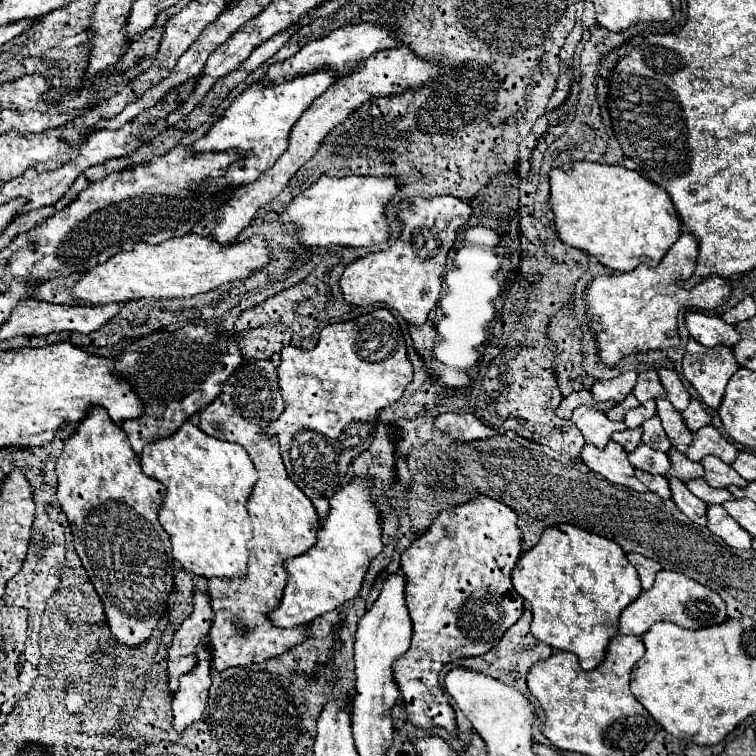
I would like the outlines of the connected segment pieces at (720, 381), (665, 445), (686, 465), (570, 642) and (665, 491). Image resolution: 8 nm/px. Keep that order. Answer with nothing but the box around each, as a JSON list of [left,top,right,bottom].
[[682,337,738,409],[642,417,670,451],[666,447,704,483],[512,523,642,671],[636,469,670,499]]

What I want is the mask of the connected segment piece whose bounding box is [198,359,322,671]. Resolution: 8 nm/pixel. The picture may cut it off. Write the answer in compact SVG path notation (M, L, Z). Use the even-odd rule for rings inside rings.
M272 361L242 363L224 383L222 393L200 413L200 429L220 441L242 445L260 475L252 497L248 499L248 513L254 523L254 537L250 541L248 577L244 579L210 579L208 595L212 599L212 633L208 633L216 671L230 669L232 665L264 663L272 657L306 641L306 625L282 629L272 625L268 613L280 605L286 587L284 561L298 557L316 545L316 531L322 521L308 501L308 497L288 477L276 439L264 439L262 429L268 421L280 417L284 399L278 389L278 373Z

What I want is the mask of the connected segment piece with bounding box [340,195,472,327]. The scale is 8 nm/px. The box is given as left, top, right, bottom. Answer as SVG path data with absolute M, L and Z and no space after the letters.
M450 195L434 197L430 201L414 197L414 201L400 203L398 215L404 223L402 237L388 251L370 253L350 263L340 279L340 287L346 303L358 307L384 303L386 307L396 309L408 323L422 327L438 305L448 255L454 251L460 227L472 217L472 207Z

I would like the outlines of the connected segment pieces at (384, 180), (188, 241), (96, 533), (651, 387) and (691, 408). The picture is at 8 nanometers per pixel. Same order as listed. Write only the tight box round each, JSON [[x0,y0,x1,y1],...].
[[280,175,402,247],[72,235,272,303],[56,407,174,647],[632,371,666,403],[682,399,712,431]]

